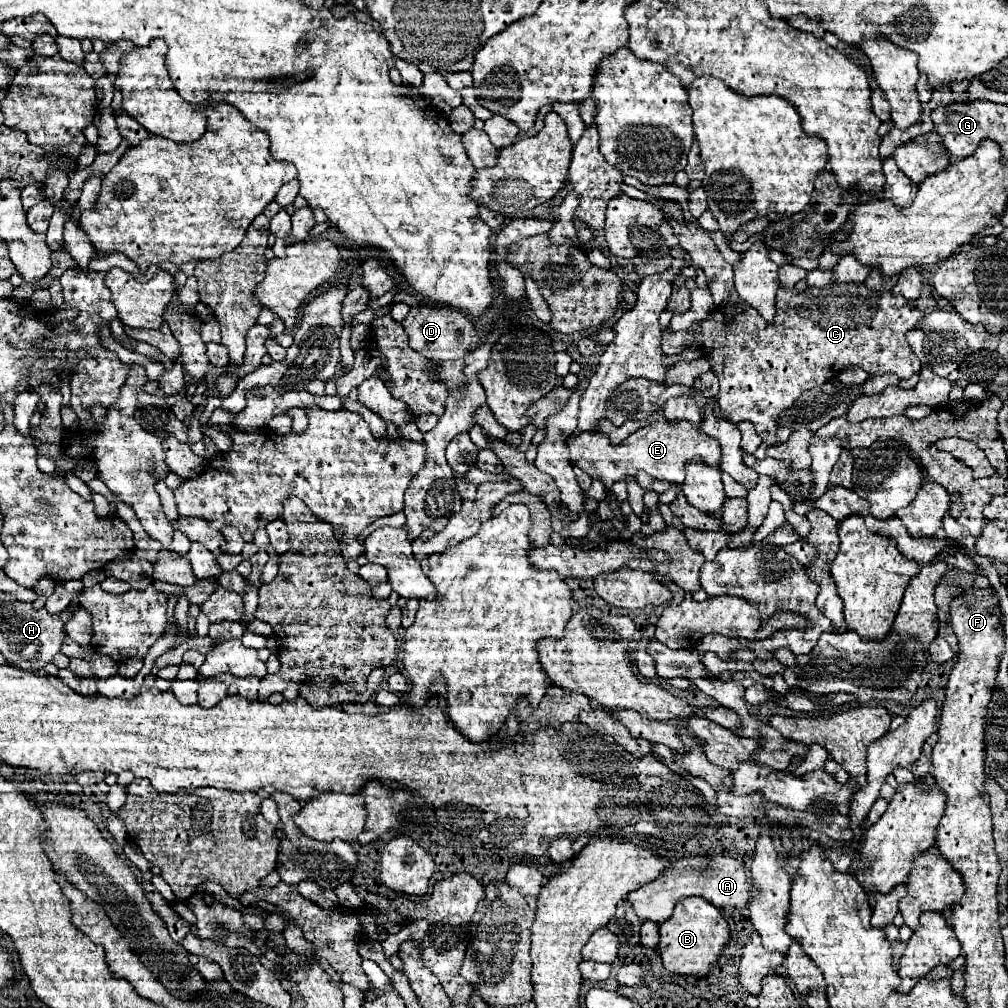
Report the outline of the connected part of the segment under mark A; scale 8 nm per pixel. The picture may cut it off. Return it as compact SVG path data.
M703 854L703 856L695 856L695 868L685 868L685 872L671 872L669 870L669 872L661 874L661 878L641 886L639 890L630 892L627 899L633 906L633 912L637 918L661 924L671 916L677 900L681 900L685 896L701 896L721 910L723 908L745 910L755 896L755 888L751 884L751 878L747 876L743 864L737 862L735 858L717 856L717 854Z

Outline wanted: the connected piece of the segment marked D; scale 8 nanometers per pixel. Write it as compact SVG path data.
M435 304L415 306L409 310L403 328L409 336L409 346L421 352L427 358L427 362L435 366L435 372L431 374L433 380L443 382L447 390L459 390L459 386L467 384L467 378L463 374L465 354L481 346L481 336L477 334L469 316L451 306L435 306Z

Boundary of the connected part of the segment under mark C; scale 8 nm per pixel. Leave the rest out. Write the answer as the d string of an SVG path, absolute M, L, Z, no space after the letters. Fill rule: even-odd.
M833 282L825 288L807 288L803 292L795 288L779 288L775 310L777 312L773 322L767 324L763 320L757 320L757 312L753 312L753 308L747 302L739 300L737 304L717 306L709 314L709 318L705 318L697 326L695 332L671 332L669 328L663 328L661 336L661 348L665 354L679 354L691 346L699 346L703 350L705 358L709 358L713 374L719 380L721 416L731 420L733 424L749 420L767 446L777 444L775 432L781 412L793 406L801 392L825 384L847 366L861 366L867 374L891 372L897 374L897 378L911 378L915 372L921 370L917 356L909 350L905 334L921 322L923 312L917 310L917 306L905 300L901 294L869 290L865 284L855 282Z

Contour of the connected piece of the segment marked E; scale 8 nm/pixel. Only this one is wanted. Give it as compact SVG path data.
M659 418L659 420L649 422L647 426L639 428L635 434L631 434L621 444L611 444L609 436L601 434L601 432L571 434L565 440L565 444L569 446L571 464L579 466L591 478L601 480L605 488L611 488L615 482L635 476L639 470L651 474L657 480L681 484L685 480L685 464L691 458L703 458L705 464L715 466L715 468L717 468L717 462L721 460L719 444L713 438L701 434L701 430L695 430L685 420L683 422L667 422L667 420Z

